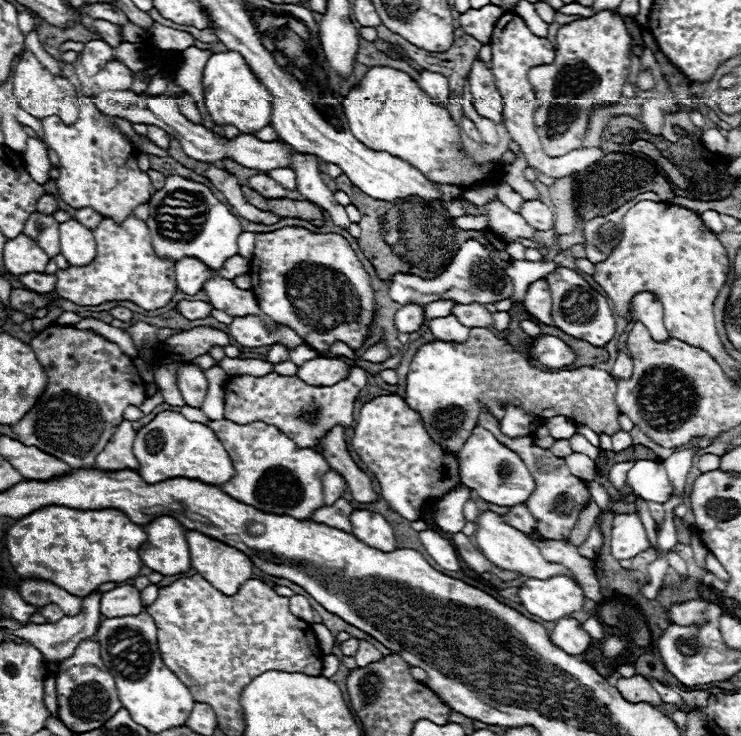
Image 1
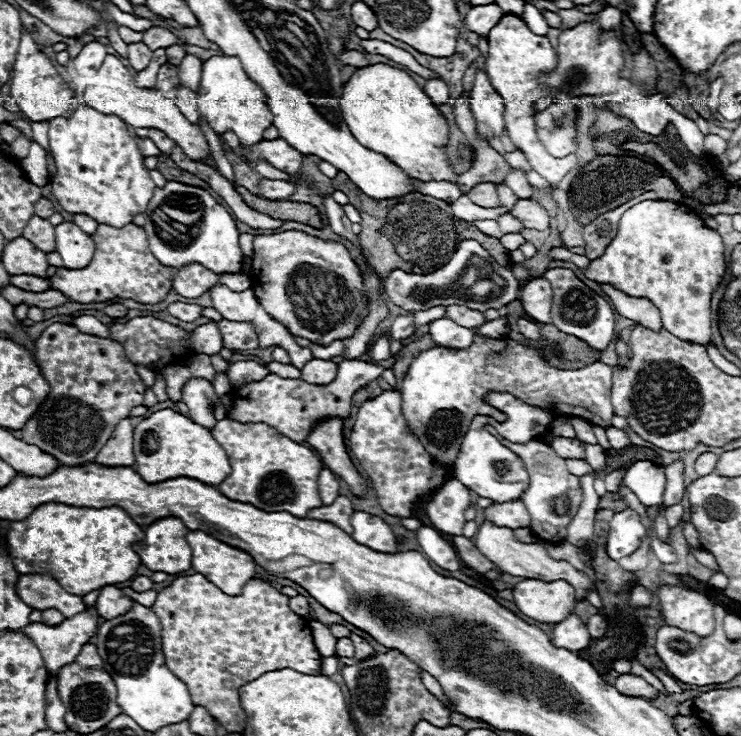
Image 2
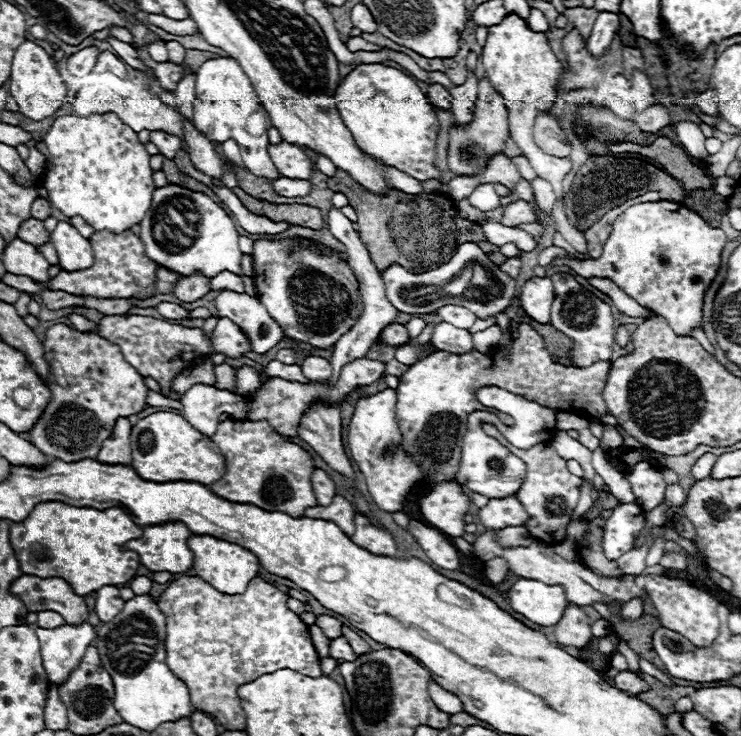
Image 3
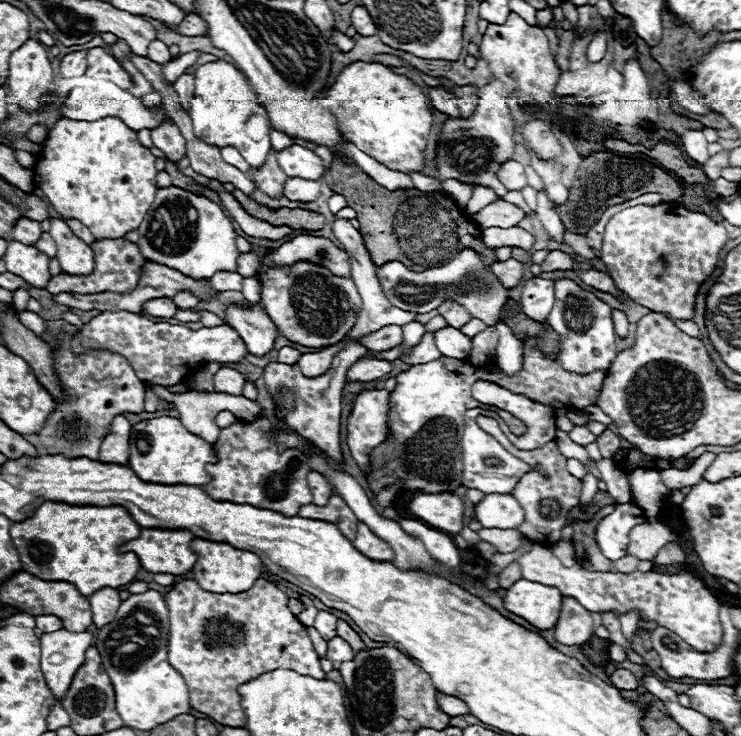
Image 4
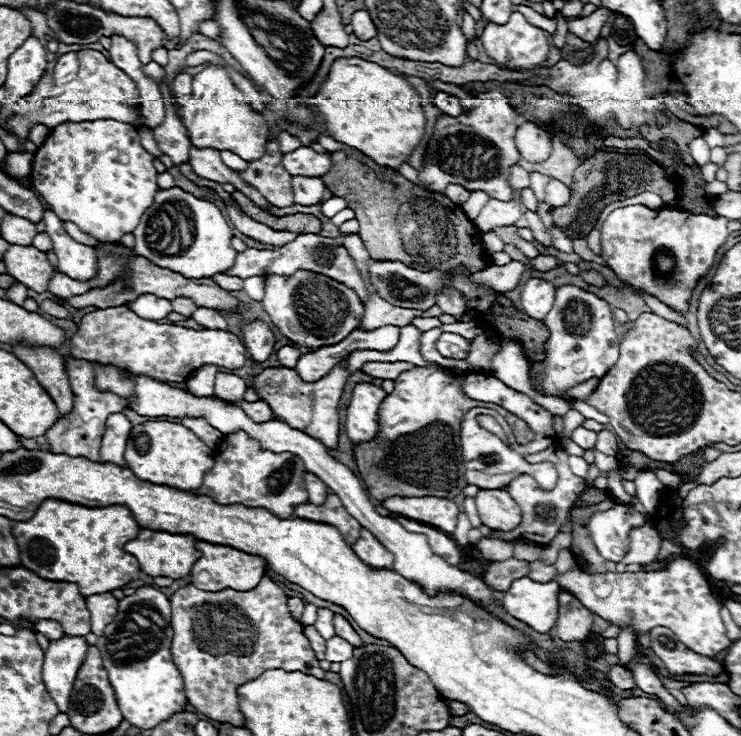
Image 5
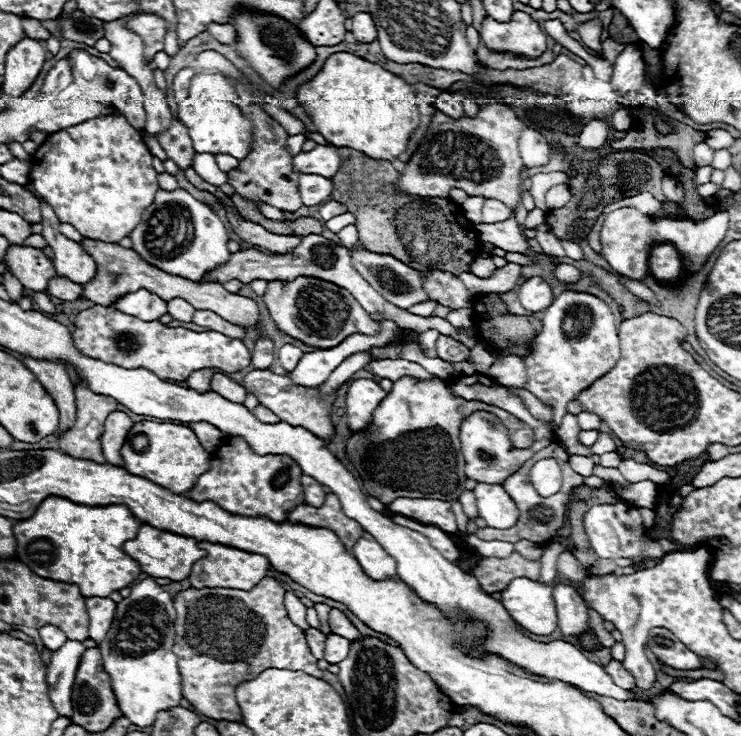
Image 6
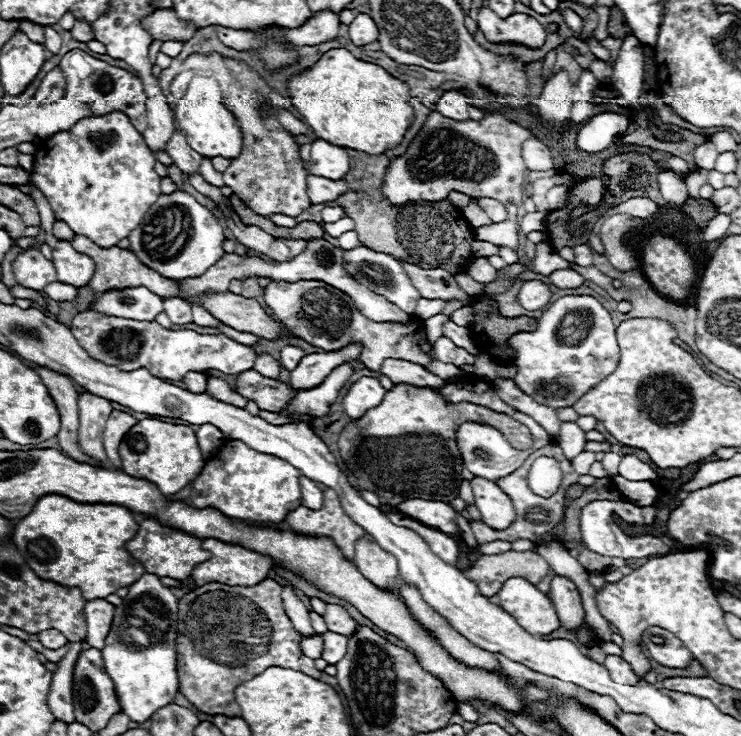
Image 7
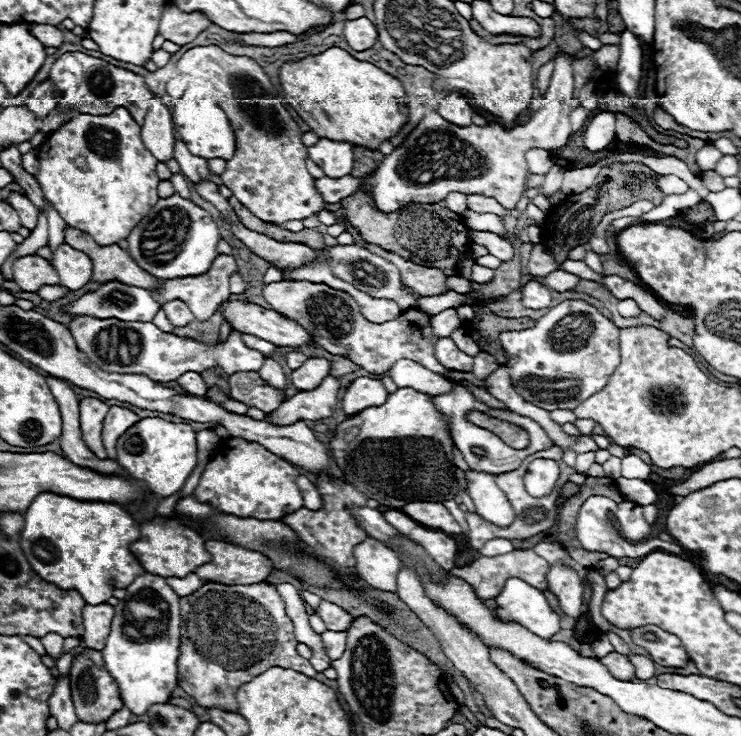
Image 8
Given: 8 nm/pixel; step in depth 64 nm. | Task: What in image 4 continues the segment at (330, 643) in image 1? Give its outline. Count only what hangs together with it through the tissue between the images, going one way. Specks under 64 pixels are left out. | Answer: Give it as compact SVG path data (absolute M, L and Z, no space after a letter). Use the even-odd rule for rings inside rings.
M308 626L306 628L306 632L308 632L308 636L310 636L310 640L312 640L312 646L316 648L316 654L320 656L320 658L326 658L326 648L328 648L328 642L318 634L318 630L314 628L314 626Z

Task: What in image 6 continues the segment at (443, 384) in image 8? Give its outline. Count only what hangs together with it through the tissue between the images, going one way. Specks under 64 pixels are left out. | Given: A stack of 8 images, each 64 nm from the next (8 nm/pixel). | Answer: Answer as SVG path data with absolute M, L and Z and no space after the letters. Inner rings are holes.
M386 358L386 360L378 360L378 362L370 362L370 370L376 376L388 378L392 382L396 382L404 376L410 376L410 378L416 378L416 380L432 380L434 378L420 364L410 362L410 360L402 360L402 358L396 358L396 360Z

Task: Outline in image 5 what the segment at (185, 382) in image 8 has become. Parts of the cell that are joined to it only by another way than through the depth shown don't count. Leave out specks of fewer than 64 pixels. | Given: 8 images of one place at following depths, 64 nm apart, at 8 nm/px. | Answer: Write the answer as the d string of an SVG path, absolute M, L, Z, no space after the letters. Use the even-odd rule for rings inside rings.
M202 366L202 368L194 370L186 380L188 390L196 396L212 396L216 372L218 372L218 366Z

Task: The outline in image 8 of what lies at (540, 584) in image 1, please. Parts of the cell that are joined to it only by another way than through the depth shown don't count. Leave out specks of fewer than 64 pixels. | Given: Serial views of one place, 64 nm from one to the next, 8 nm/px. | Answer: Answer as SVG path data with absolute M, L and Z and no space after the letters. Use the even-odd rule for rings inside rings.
M520 578L506 580L502 592L496 596L496 610L494 610L494 614L502 622L516 622L516 624L524 626L526 630L530 630L532 634L540 636L542 640L550 640L560 630L560 616L550 608L546 596L540 590L536 590L534 586L530 586L528 582L520 580Z

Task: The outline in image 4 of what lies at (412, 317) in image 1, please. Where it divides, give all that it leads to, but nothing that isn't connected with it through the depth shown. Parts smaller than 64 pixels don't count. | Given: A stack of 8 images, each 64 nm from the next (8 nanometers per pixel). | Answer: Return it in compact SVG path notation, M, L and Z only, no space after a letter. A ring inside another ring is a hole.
M384 326L384 328L360 338L360 344L366 346L368 350L374 350L374 352L382 352L382 350L394 348L400 342L402 342L400 326Z

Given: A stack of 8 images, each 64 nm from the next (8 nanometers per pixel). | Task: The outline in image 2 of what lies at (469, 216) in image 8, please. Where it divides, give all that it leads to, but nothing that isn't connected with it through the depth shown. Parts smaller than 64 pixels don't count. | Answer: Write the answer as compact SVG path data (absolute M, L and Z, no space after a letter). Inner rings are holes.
M484 182L484 184L474 186L466 196L480 208L500 206L500 200L498 200L498 194L496 194L496 184L492 184L492 182Z

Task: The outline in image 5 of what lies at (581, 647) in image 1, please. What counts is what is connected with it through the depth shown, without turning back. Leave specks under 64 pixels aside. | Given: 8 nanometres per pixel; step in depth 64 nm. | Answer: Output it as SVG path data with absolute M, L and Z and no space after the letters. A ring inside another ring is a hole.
M568 590L558 592L558 622L556 630L560 640L572 642L572 640L586 640L592 632L592 612L580 604L580 600L570 594Z

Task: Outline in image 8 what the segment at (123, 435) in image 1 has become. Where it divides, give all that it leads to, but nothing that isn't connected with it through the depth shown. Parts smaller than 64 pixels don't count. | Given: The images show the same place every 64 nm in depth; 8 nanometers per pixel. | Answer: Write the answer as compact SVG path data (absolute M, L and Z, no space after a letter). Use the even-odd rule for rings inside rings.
M120 406L108 408L108 414L104 418L104 428L102 428L102 440L104 440L104 448L108 452L108 458L116 460L116 440L138 420L140 420L140 416L128 408L120 408Z

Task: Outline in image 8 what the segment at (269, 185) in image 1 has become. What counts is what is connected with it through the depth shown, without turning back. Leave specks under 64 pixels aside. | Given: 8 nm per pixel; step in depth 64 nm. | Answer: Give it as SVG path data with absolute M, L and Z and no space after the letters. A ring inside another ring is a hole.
M568 54L554 56L554 72L540 110L526 126L506 130L502 124L492 122L486 128L456 126L444 120L436 110L428 110L408 138L384 156L382 164L364 180L354 176L344 178L318 178L316 188L326 202L334 204L352 196L360 186L372 196L380 212L396 212L406 204L434 204L442 202L450 192L482 194L498 200L504 208L516 208L522 192L526 190L526 152L530 148L562 148L572 136L570 112L574 106L574 78L572 58Z

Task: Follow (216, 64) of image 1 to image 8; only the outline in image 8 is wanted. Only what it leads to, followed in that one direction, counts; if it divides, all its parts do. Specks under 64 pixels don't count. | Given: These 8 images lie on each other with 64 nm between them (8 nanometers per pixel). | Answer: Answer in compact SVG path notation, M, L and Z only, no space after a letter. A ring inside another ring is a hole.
M186 92L180 100L172 104L172 124L176 130L176 136L186 144L186 148L200 158L222 158L230 160L236 150L236 140L232 126L220 108L220 104L212 96L198 96L194 92Z

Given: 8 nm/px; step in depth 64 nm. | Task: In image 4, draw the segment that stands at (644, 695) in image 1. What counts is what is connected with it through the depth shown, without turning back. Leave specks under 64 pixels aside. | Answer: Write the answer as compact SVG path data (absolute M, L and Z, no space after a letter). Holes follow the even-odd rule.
M616 668L612 672L610 680L612 680L612 686L618 690L638 690L638 686L640 686L638 678L630 670L624 670L624 668Z

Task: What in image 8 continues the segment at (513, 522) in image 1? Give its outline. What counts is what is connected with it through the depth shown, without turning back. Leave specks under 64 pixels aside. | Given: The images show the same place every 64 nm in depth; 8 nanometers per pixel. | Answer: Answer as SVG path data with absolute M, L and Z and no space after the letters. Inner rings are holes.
M468 470L466 472L468 494L474 500L476 512L480 516L484 516L488 522L496 526L508 526L514 520L514 510L504 492L496 486L494 478L496 476L486 472Z

